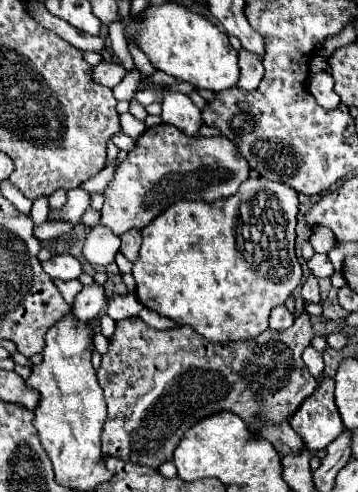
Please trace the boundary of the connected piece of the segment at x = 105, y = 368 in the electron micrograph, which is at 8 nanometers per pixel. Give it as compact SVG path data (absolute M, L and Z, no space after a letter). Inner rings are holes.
M306 310L288 330L266 330L258 338L228 344L212 344L190 326L156 330L144 324L140 318L126 318L116 322L110 350L102 356L102 364L98 368L98 384L102 386L108 404L108 420L102 432L102 452L106 456L116 456L126 462L158 468L162 462L170 460L174 446L178 446L182 434L194 422L220 410L230 410L240 418L246 418L246 424L254 434L258 430L258 420L270 420L274 424L288 420L292 412L298 410L298 406L314 392L314 386L318 386L318 380L308 372L308 366L302 362L302 352L306 346L310 346L312 338L314 332L310 324L310 314ZM146 380L152 380L152 388L148 392Z

